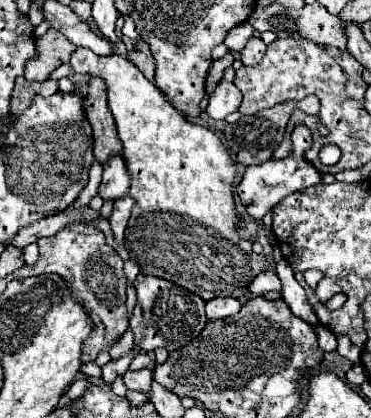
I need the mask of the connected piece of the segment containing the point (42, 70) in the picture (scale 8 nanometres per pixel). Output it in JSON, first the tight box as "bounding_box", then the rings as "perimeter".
{"bounding_box":[25,29,77,81],"perimeter":[[[49,29],[41,39],[37,39],[37,55],[25,63],[25,79],[27,81],[45,81],[49,73],[59,65],[69,61],[69,55],[77,47],[59,31]]]}

